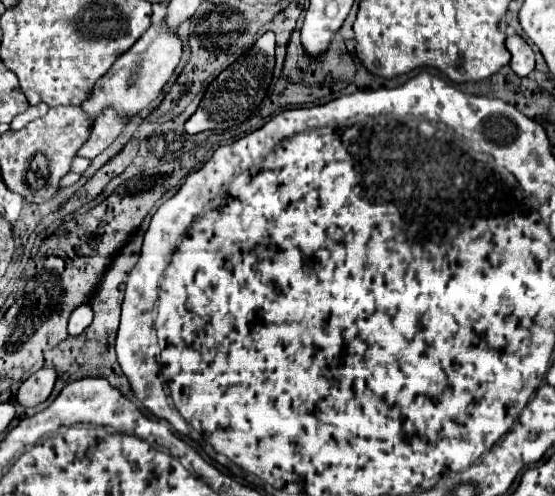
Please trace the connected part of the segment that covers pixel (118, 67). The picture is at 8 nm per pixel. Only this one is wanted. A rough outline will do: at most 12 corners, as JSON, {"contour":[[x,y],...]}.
{"contour":[[151,25],[81,107],[137,115],[181,63],[183,43]]}

